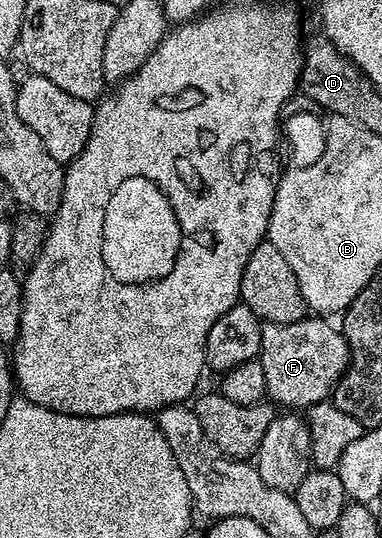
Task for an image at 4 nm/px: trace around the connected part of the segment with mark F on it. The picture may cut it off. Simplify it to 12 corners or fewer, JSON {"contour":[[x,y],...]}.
{"contour":[[321,315],[262,324],[265,392],[289,411],[330,400],[349,368]]}

